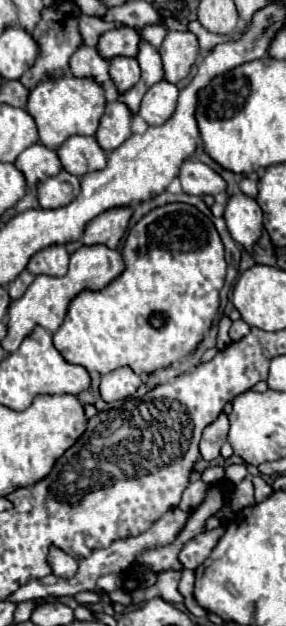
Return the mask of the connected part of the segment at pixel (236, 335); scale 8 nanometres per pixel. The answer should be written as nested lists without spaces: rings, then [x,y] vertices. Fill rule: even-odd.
[[[237,320],[237,322],[233,322],[231,324],[231,330],[229,330],[229,336],[231,336],[231,340],[241,340],[245,334],[249,334],[249,324],[245,324],[243,320]]]

